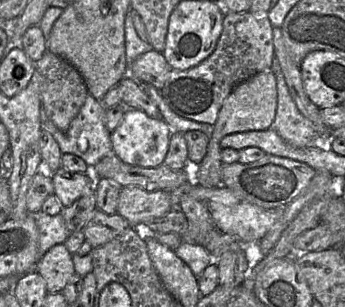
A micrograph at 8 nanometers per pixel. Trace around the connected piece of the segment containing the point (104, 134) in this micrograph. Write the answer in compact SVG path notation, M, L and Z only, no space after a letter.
M88 94L78 115L73 119L66 130L60 130L48 118L44 108L40 108L40 121L42 130L49 132L58 143L62 154L75 154L81 157L92 168L105 156L113 153L111 132L106 128L106 109L102 102Z

